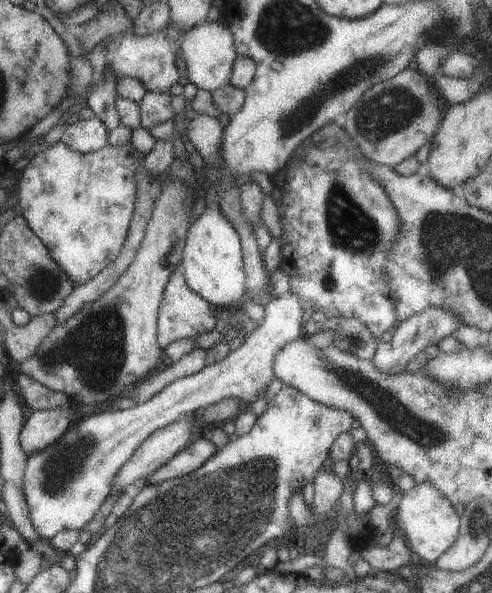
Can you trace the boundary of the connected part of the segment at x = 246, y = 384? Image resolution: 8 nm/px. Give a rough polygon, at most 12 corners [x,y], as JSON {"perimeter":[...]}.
{"perimeter":[[300,297],[222,361],[130,409],[74,420],[26,459],[29,523],[80,532],[156,429],[228,397],[258,400],[303,331]]}

